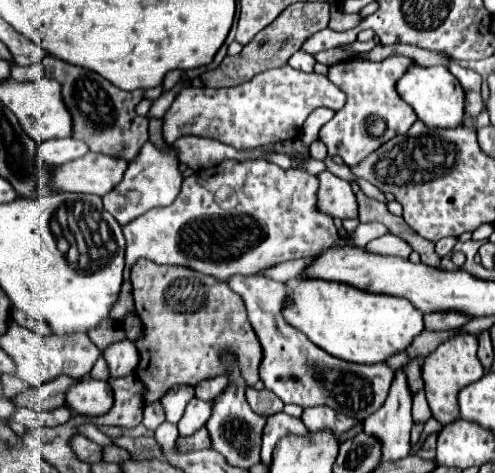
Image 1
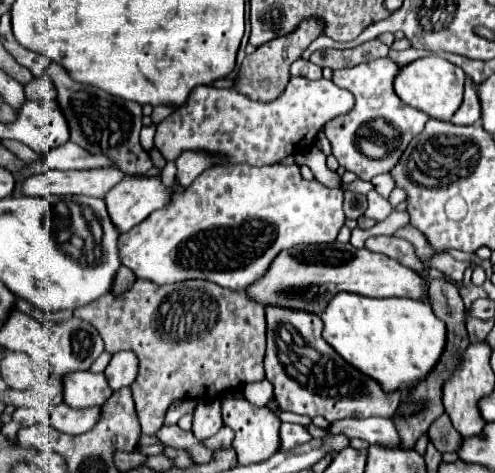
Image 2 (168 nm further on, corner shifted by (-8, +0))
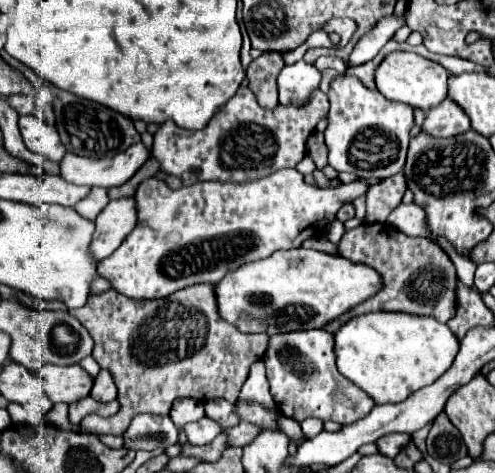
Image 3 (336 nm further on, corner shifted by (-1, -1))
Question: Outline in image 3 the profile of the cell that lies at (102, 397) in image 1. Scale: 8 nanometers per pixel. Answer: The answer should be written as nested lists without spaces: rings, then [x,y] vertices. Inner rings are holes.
[[[45,365],[37,373],[45,385],[45,391],[53,403],[75,403],[91,393],[93,379],[79,365],[53,367]]]

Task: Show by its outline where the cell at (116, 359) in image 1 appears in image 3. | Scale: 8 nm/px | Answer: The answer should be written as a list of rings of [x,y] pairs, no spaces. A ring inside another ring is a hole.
[[[101,371],[97,377],[95,377],[95,385],[93,385],[93,391],[91,391],[91,397],[99,403],[109,403],[113,399],[117,399],[117,387],[115,387],[115,381],[111,377],[109,371]]]

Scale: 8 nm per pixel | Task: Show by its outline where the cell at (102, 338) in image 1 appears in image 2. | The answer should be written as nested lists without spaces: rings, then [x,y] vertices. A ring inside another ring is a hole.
[[[140,278],[140,280],[134,282],[134,286],[126,294],[122,294],[122,296],[114,296],[114,294],[102,296],[102,298],[98,298],[92,304],[74,310],[74,316],[90,322],[100,332],[100,336],[102,336],[102,340],[106,344],[106,350],[110,354],[116,354],[120,350],[132,350],[138,356],[138,360],[140,360],[140,372],[138,372],[138,378],[132,384],[132,396],[134,396],[134,402],[136,402],[136,412],[138,412],[138,420],[140,420],[140,426],[142,426],[142,432],[144,434],[154,434],[154,432],[158,432],[162,428],[166,408],[174,400],[184,400],[184,398],[188,398],[188,400],[220,398],[220,396],[224,396],[228,392],[236,392],[236,390],[244,388],[242,384],[252,384],[252,382],[264,380],[264,366],[262,366],[264,350],[266,350],[266,320],[264,320],[264,308],[258,302],[254,302],[252,298],[248,298],[246,290],[244,292],[234,292],[234,290],[216,286],[214,282],[208,282],[208,280],[188,280],[188,282],[176,282],[172,286],[156,286],[154,282],[148,282],[148,280],[142,280]]]

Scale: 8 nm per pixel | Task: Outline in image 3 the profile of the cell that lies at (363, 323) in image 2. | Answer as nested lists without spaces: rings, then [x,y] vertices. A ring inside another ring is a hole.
[[[367,313],[347,321],[335,335],[337,367],[343,377],[359,385],[375,405],[401,403],[411,393],[435,383],[459,351],[457,335],[437,319],[409,313]]]

